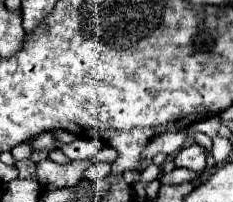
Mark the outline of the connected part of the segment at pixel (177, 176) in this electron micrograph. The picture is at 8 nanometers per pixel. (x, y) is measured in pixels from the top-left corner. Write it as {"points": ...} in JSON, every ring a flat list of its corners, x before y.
{"points":[[175,168,169,174,161,176,161,184,183,184,183,182,193,182,195,178,199,178,203,172,193,172,187,168]]}

